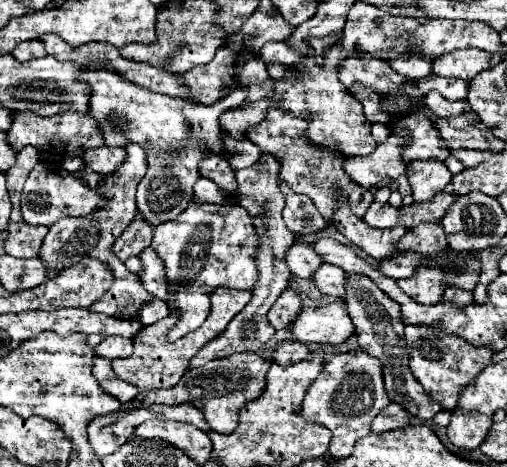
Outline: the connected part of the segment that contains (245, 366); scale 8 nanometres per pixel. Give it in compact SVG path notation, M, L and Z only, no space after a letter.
M260 352L232 354L228 358L208 362L196 370L188 370L174 388L142 392L134 402L126 404L126 408L132 404L154 404L154 402L156 404L184 404L184 402L188 402L202 410L202 414L206 416L206 422L210 424L212 430L230 434L236 430L236 424L238 424L238 408L244 406L248 400L258 398L260 392L264 390L266 372L268 372L270 364L272 364L272 360L268 360Z

